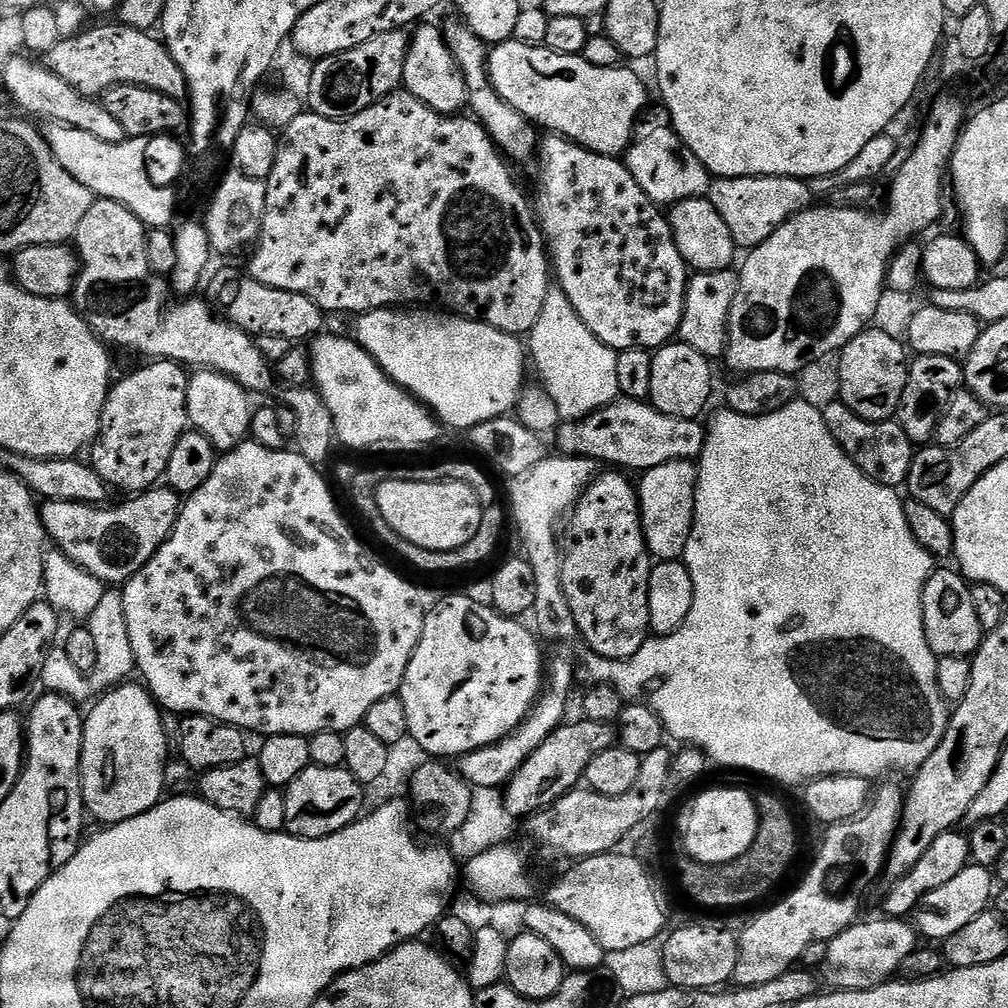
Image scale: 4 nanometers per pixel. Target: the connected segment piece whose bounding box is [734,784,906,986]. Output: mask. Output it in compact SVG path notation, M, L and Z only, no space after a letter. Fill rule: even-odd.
M884 784L880 789L871 793L866 807L854 818L850 818L841 824L831 825L804 876L804 881L789 894L785 900L777 902L773 908L765 910L761 916L756 916L748 924L748 929L739 933L740 957L734 977L737 985L761 984L762 982L774 982L789 968L793 967L801 959L803 951L811 943L829 941L842 934L846 929L857 923L860 907L872 888L872 883L885 871L888 862L888 852L900 829L900 815L904 809L906 792L903 787L896 784Z

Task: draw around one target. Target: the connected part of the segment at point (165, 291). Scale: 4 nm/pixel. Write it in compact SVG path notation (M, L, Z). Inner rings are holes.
M93 199L86 218L82 218L74 237L74 251L78 257L78 275L70 297L80 317L92 327L93 332L105 345L116 348L129 348L132 352L141 352L144 358L170 360L174 364L187 366L192 370L208 369L229 376L249 393L264 392L274 384L274 368L258 350L255 339L221 318L203 299L188 298L176 302L169 312L160 316L160 308L168 304L170 284L165 277L153 272L146 258L145 225L124 204L113 200Z

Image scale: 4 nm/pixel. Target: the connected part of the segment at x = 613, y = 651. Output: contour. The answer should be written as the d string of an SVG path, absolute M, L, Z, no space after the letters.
M616 470L605 472L592 480L567 517L568 536L572 540L565 539L560 549L560 586L583 643L608 660L628 660L638 654L650 636L648 579L654 557L644 541L640 497L633 481L631 484L624 477L627 475Z

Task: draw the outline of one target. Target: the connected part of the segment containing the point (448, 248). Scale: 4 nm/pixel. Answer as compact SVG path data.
M406 90L391 92L386 98L382 98L374 106L362 110L362 114L354 114L345 120L327 120L311 110L301 111L300 116L294 118L294 122L290 122L290 126L283 128L278 136L280 141L278 158L274 162L274 170L268 175L266 181L268 193L266 194L264 217L262 218L262 230L260 231L258 243L251 249L251 252L253 251L252 257L249 258L248 265L246 265L248 275L271 288L286 290L294 294L306 294L306 298L310 298L328 314L332 314L332 312L356 312L355 314L363 314L365 312L372 312L376 308L390 308L393 306L432 306L435 305L432 303L437 300L441 304L441 306L439 305L441 309L447 310L457 317L465 320L481 320L484 324L494 326L494 330L502 330L511 336L520 338L531 332L534 322L538 322L538 314L542 314L542 302L546 302L546 294L550 287L550 256L546 251L546 241L538 227L538 221L534 215L534 208L530 203L529 197L527 200L524 197L523 190L512 181L512 172L507 168L509 165L506 163L500 149L492 141L492 137L488 135L488 131L475 119L467 118L468 120L463 120L462 117L463 115L460 114L444 116L441 112L435 112L433 108L426 107L422 101L414 98L414 94L410 94Z

